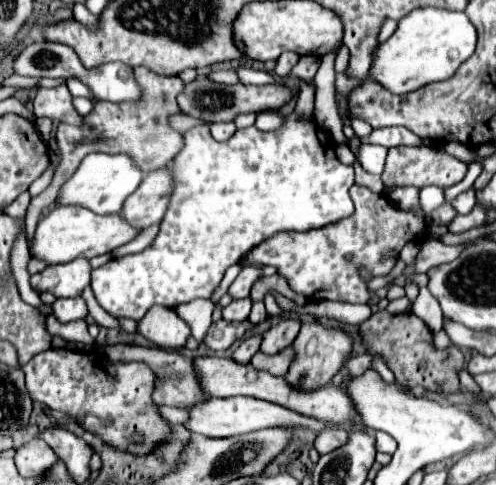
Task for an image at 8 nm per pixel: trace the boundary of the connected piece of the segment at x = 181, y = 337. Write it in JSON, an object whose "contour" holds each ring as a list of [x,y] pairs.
{"contour":[[[152,307],[138,323],[138,333],[162,347],[184,347],[192,335],[188,323],[170,307]]]}

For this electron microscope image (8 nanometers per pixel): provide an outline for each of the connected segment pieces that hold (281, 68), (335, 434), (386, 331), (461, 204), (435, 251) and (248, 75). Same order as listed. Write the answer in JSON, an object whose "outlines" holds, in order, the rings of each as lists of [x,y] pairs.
{"outlines":[[[[282,53],[280,59],[276,61],[276,67],[274,67],[274,73],[280,75],[280,77],[286,77],[290,73],[290,69],[296,65],[296,61],[300,59],[298,53]]],[[[324,429],[324,433],[316,437],[314,447],[320,455],[326,455],[332,453],[334,449],[340,449],[346,443],[348,443],[348,433],[344,433],[344,429]]],[[[388,311],[372,313],[372,317],[360,325],[360,333],[368,341],[368,353],[370,355],[380,353],[384,357],[398,385],[402,387],[416,385],[416,387],[424,387],[430,391],[446,391],[446,393],[460,391],[456,371],[464,365],[462,351],[456,345],[438,349],[434,345],[432,331],[414,313],[400,313],[400,315],[392,315]]],[[[468,189],[464,193],[460,193],[454,201],[452,201],[452,207],[458,211],[458,213],[470,213],[472,207],[474,207],[474,189]]],[[[428,239],[422,249],[418,251],[416,259],[416,273],[428,273],[428,269],[436,265],[444,265],[460,257],[460,253],[466,249],[466,245],[444,245],[440,239]]],[[[238,67],[236,69],[238,81],[242,85],[266,85],[266,83],[274,83],[274,75],[268,71],[256,71],[256,69],[248,69],[248,67]]]]}

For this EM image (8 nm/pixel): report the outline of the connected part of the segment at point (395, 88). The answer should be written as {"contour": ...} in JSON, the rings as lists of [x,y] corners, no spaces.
{"contour":[[[420,7],[410,11],[406,17],[402,17],[398,21],[398,29],[394,31],[394,35],[386,43],[378,45],[378,53],[374,53],[374,65],[370,69],[370,75],[374,81],[384,85],[392,93],[404,95],[410,93],[412,89],[418,89],[420,85],[428,85],[452,77],[458,65],[464,63],[474,53],[474,49],[476,49],[476,27],[472,25],[466,13],[450,11],[442,7]]]}

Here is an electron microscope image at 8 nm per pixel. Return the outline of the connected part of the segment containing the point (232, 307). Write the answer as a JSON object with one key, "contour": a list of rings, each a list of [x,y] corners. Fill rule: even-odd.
{"contour":[[[246,297],[246,299],[240,299],[240,301],[232,301],[230,305],[226,305],[224,309],[222,309],[222,317],[226,319],[226,321],[244,321],[244,319],[248,319],[248,315],[250,315],[252,308],[252,301],[250,301],[250,297]]]}

